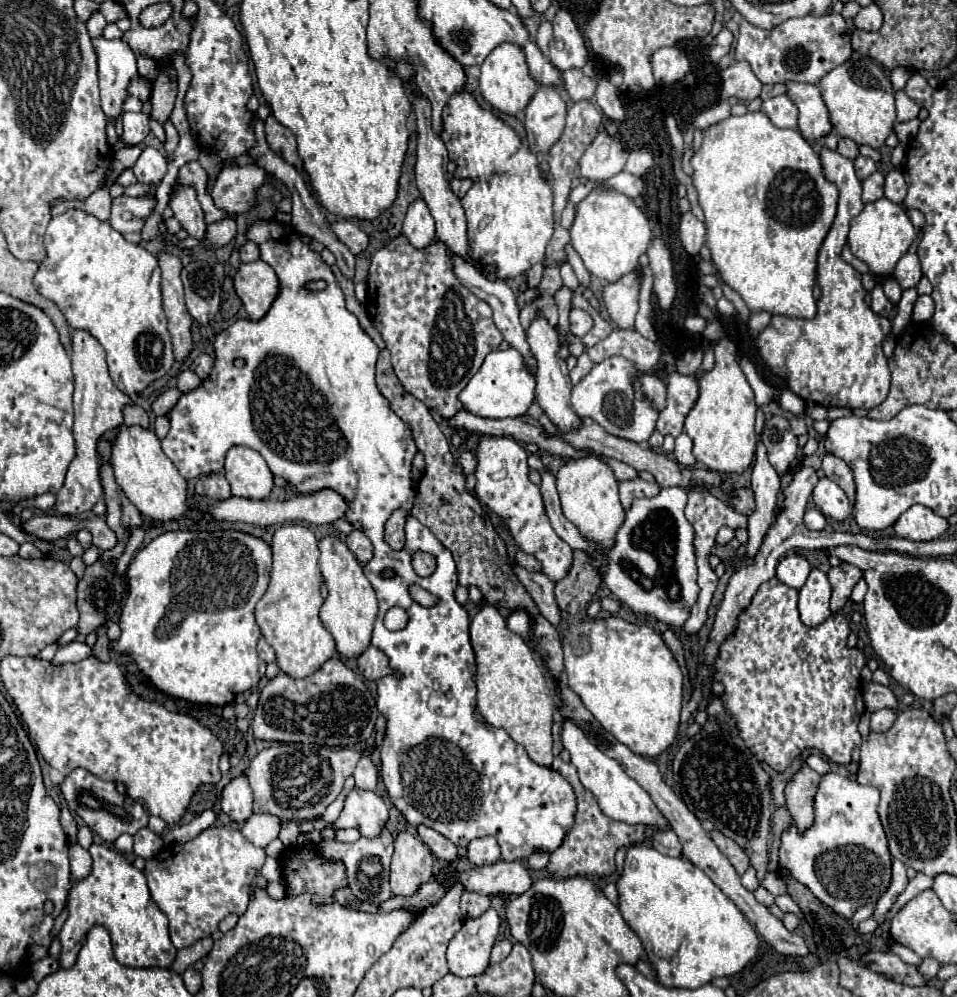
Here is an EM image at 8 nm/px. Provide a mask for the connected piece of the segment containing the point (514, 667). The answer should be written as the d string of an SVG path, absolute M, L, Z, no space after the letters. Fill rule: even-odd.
M484 605L470 623L472 649L476 653L476 707L484 719L504 729L516 743L520 743L528 757L542 765L552 765L552 713L554 713L554 691L548 677L542 671L534 651L526 641L506 627L504 617L492 607Z

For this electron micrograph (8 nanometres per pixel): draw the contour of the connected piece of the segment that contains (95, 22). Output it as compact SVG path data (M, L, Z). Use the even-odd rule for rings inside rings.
M100 11L92 13L92 15L90 15L90 19L86 21L86 27L88 27L88 33L90 33L92 37L100 35L100 33L104 31L104 27L106 27L106 25L108 25L108 21L104 19L104 15L102 15Z

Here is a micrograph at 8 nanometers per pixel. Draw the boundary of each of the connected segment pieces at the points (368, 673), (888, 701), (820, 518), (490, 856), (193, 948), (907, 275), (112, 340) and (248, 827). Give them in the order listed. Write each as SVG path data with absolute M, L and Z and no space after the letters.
M370 645L360 657L358 657L358 671L370 679L370 681L378 681L384 675L392 673L390 665L388 665L388 657L384 655L384 651L380 651L378 647Z
M874 681L867 683L862 688L863 700L865 708L874 712L876 710L890 708L896 711L898 709L898 702L896 697L890 689L884 685L874 685Z
M808 509L808 511L804 513L804 525L806 525L808 529L812 529L812 531L822 531L822 529L826 527L826 517L824 517L824 513L818 511L818 509Z
M484 837L484 839L474 839L468 845L468 853L466 853L468 861L476 867L484 867L484 865L492 865L500 859L500 847L496 843L494 837Z
M208 937L208 939L200 939L200 941L196 941L196 943L190 945L190 947L180 949L180 951L178 951L178 957L176 957L174 965L172 965L172 971L182 973L182 971L188 969L190 965L194 965L198 959L202 959L204 955L210 953L212 943L214 943L212 937Z
M906 253L906 255L898 261L892 277L898 281L898 285L900 285L902 289L916 287L918 281L920 281L920 277L922 277L918 255L916 255L916 253Z
M68 209L64 215L50 221L44 235L44 247L48 257L40 263L34 277L38 293L58 305L72 329L86 329L100 341L106 349L106 361L114 385L126 395L136 395L152 381L164 377L174 365L174 353L166 329L166 315L162 311L160 283L150 283L152 273L158 271L158 259L144 247L128 243L122 233L110 227L110 223L98 221L80 209Z
M252 813L252 815L244 821L240 833L242 833L252 845L264 849L272 839L278 837L280 829L282 829L282 819L276 819L276 815Z

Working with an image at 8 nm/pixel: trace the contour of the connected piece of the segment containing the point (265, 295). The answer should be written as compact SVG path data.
M264 261L242 263L238 275L234 277L234 287L238 297L242 299L246 313L252 321L260 321L274 299L278 297L278 275Z

